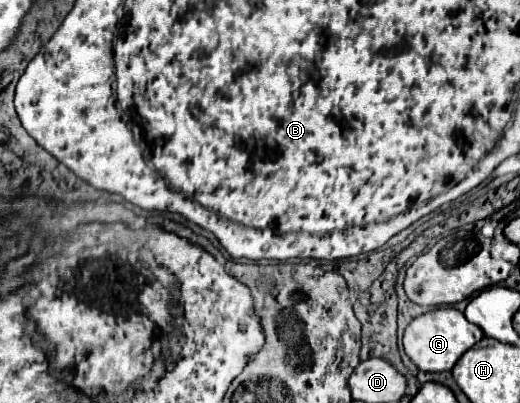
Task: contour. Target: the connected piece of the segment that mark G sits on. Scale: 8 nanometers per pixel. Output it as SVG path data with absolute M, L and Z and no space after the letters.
M438 307L428 313L416 317L404 331L404 351L418 365L420 371L450 371L456 361L466 353L472 345L476 345L484 337L484 331L470 323L462 311L454 307Z

